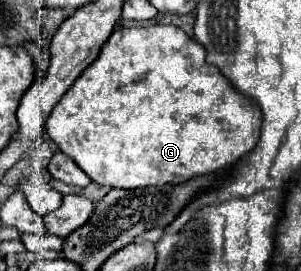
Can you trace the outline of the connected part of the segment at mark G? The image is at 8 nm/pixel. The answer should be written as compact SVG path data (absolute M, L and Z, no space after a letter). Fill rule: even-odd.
M116 26L108 42L102 46L98 58L76 78L76 82L70 86L70 90L62 96L62 100L52 110L46 132L56 142L58 150L62 150L66 156L70 156L94 182L106 184L110 188L140 188L140 186L162 186L162 184L182 184L190 180L192 176L212 174L228 164L234 164L238 158L242 158L246 152L250 152L260 134L262 124L262 112L260 108L246 96L238 94L230 82L220 74L220 70L206 62L206 50L190 38L182 28L178 26Z

